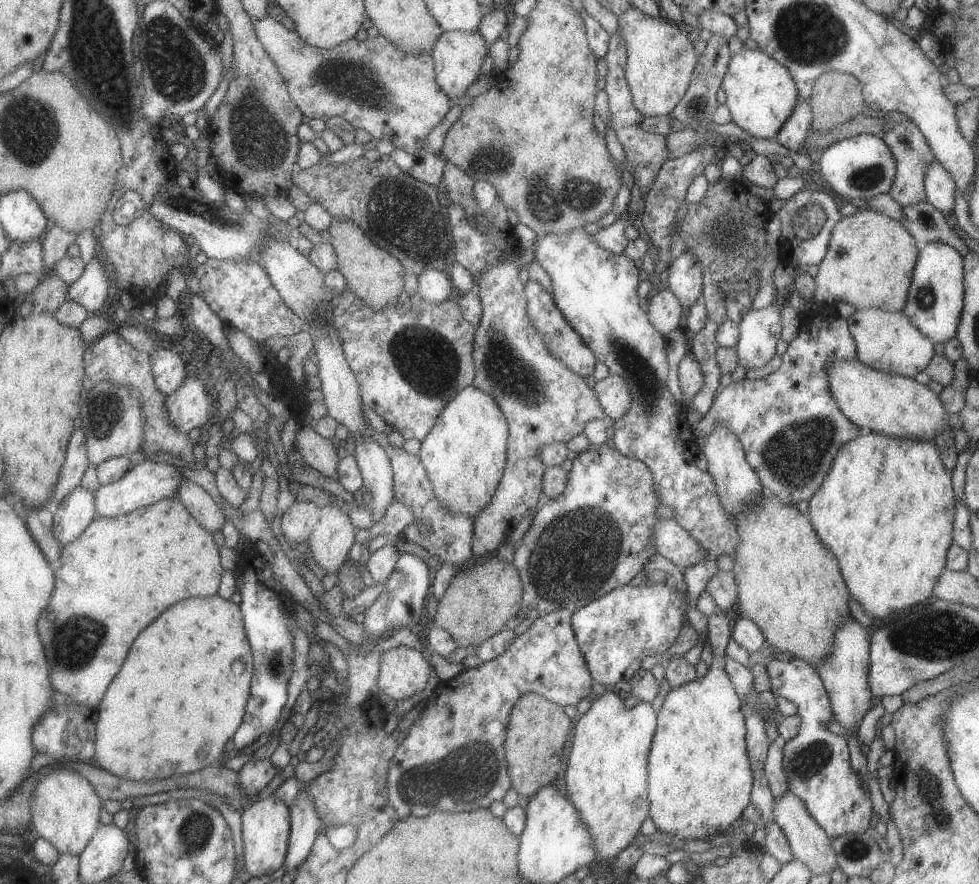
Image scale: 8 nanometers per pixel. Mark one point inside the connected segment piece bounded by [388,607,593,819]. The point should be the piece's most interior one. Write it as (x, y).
(453, 759)

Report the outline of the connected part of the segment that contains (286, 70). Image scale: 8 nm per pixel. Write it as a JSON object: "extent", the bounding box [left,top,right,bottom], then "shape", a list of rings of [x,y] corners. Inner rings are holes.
{"extent":[252,15,449,154],"shape":[[[267,15],[260,20],[252,18],[252,24],[258,40],[262,42],[266,53],[274,60],[286,82],[290,98],[302,115],[309,119],[326,122],[334,116],[342,117],[354,129],[364,129],[376,140],[392,142],[396,149],[413,154],[423,149],[423,144],[426,144],[426,138],[432,132],[432,128],[442,122],[449,112],[449,102],[444,90],[438,86],[433,57],[428,52],[420,54],[404,52],[381,35],[377,38],[368,37],[364,42],[352,38],[334,48],[320,49],[304,42],[298,36],[298,32],[289,30],[274,16]]]}

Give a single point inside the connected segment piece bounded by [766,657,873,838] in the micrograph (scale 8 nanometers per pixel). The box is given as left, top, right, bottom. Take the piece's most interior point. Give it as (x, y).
(817, 762)

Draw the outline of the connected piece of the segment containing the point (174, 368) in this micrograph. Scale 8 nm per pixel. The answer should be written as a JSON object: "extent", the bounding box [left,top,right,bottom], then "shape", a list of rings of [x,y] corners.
{"extent":[151,345,186,396],"shape":[[[165,345],[151,353],[151,366],[156,388],[167,396],[176,392],[186,380],[186,368],[178,354]]]}

